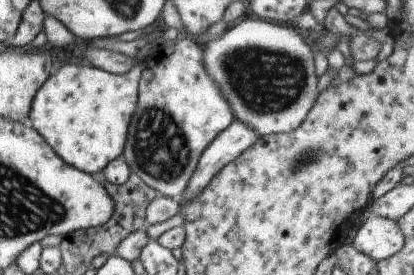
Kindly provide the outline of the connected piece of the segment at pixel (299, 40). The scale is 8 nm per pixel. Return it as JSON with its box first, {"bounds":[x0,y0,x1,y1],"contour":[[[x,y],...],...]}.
{"bounds":[203,18,319,137],"contour":[[[243,18],[233,27],[228,27],[217,40],[209,41],[203,49],[203,66],[223,90],[233,108],[233,116],[251,126],[261,137],[289,134],[299,128],[318,97],[319,77],[315,70],[314,52],[299,33],[293,27],[265,22],[261,18]]]}

